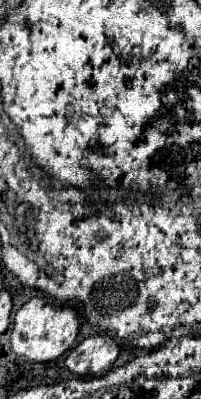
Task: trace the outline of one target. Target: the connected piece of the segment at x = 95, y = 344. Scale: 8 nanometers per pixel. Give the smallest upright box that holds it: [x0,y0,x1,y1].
[65,336,119,376]

